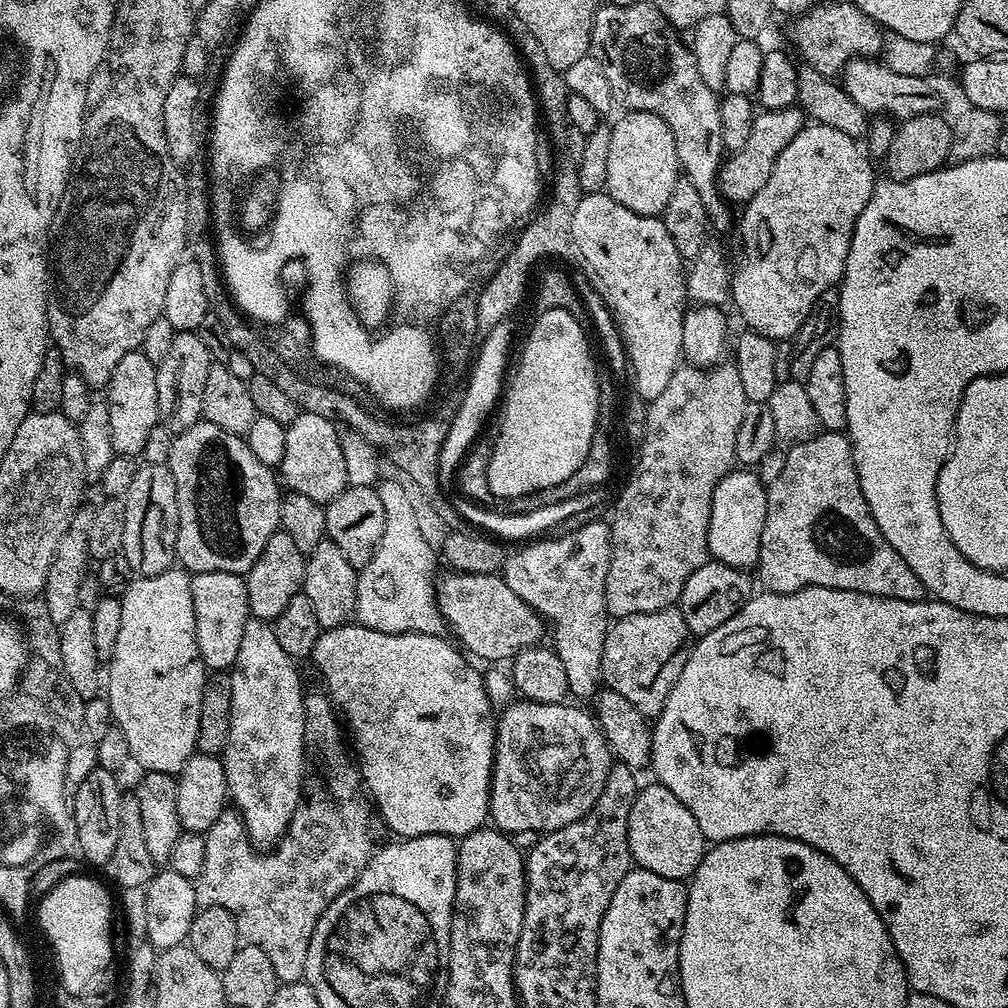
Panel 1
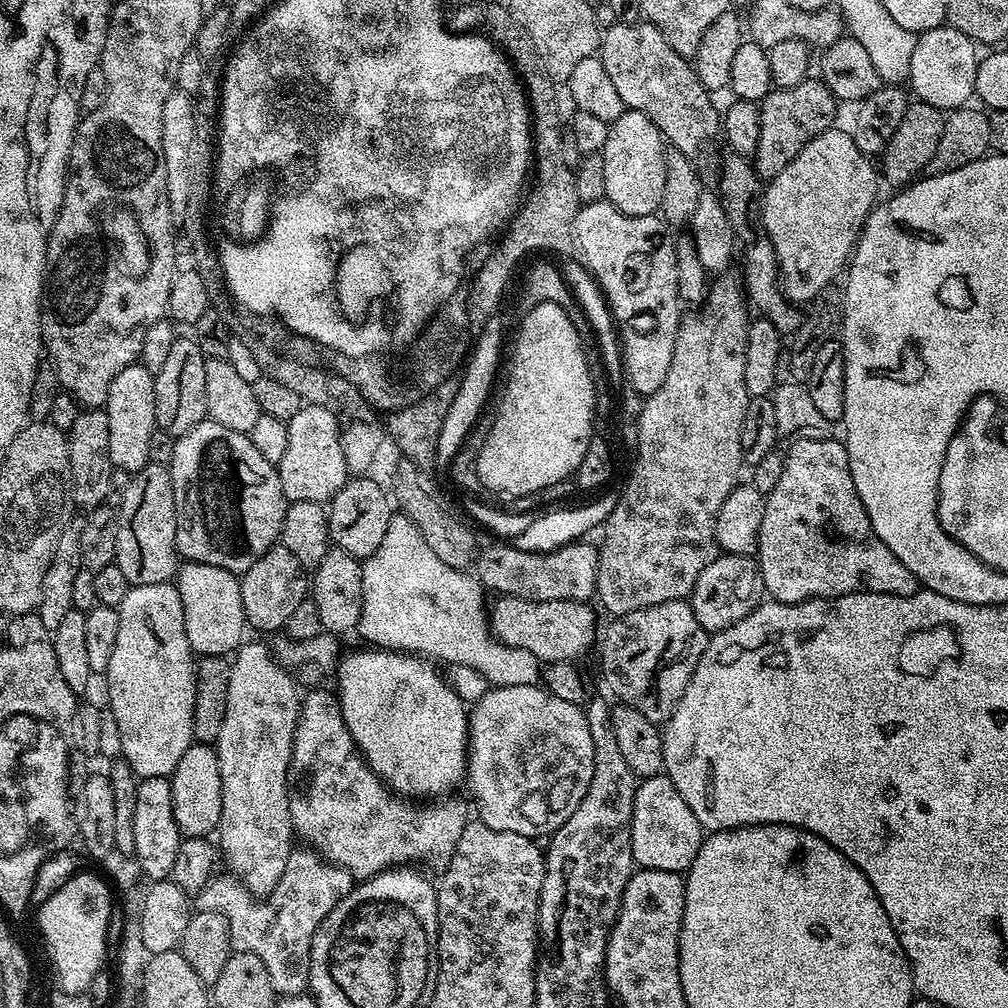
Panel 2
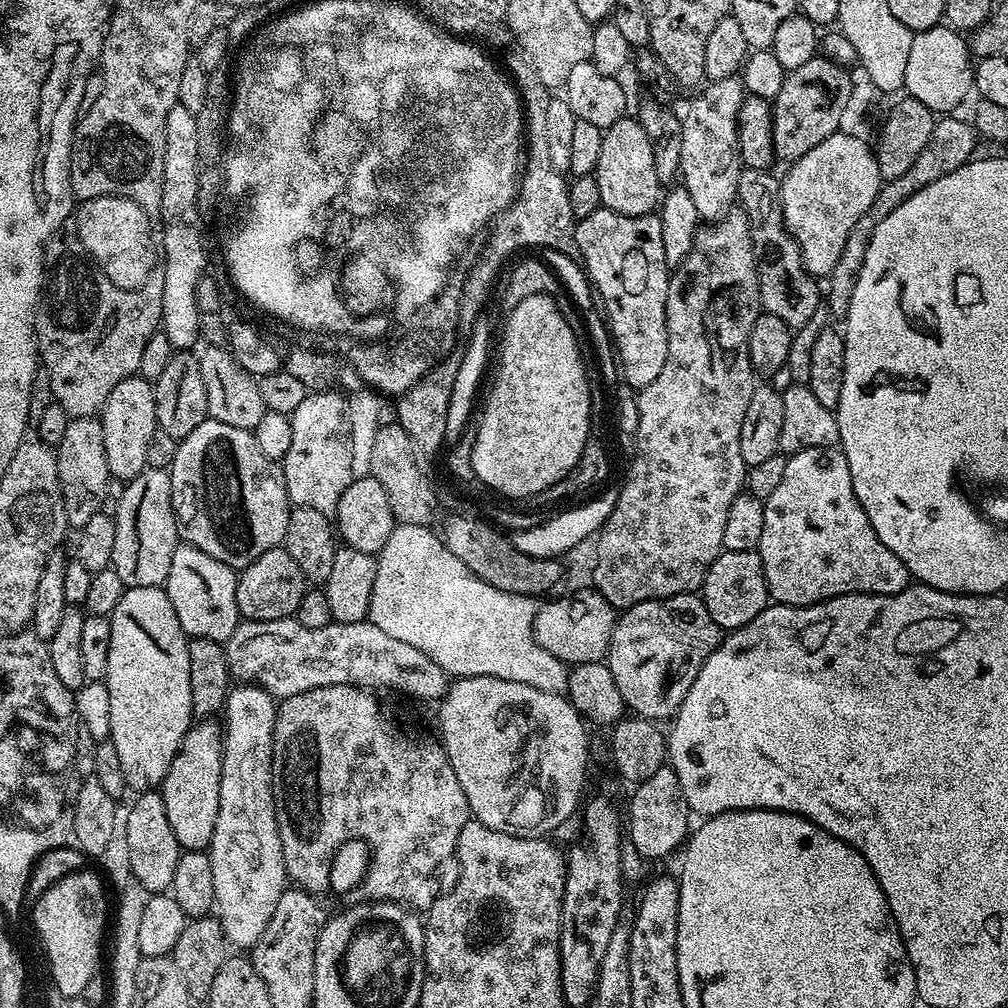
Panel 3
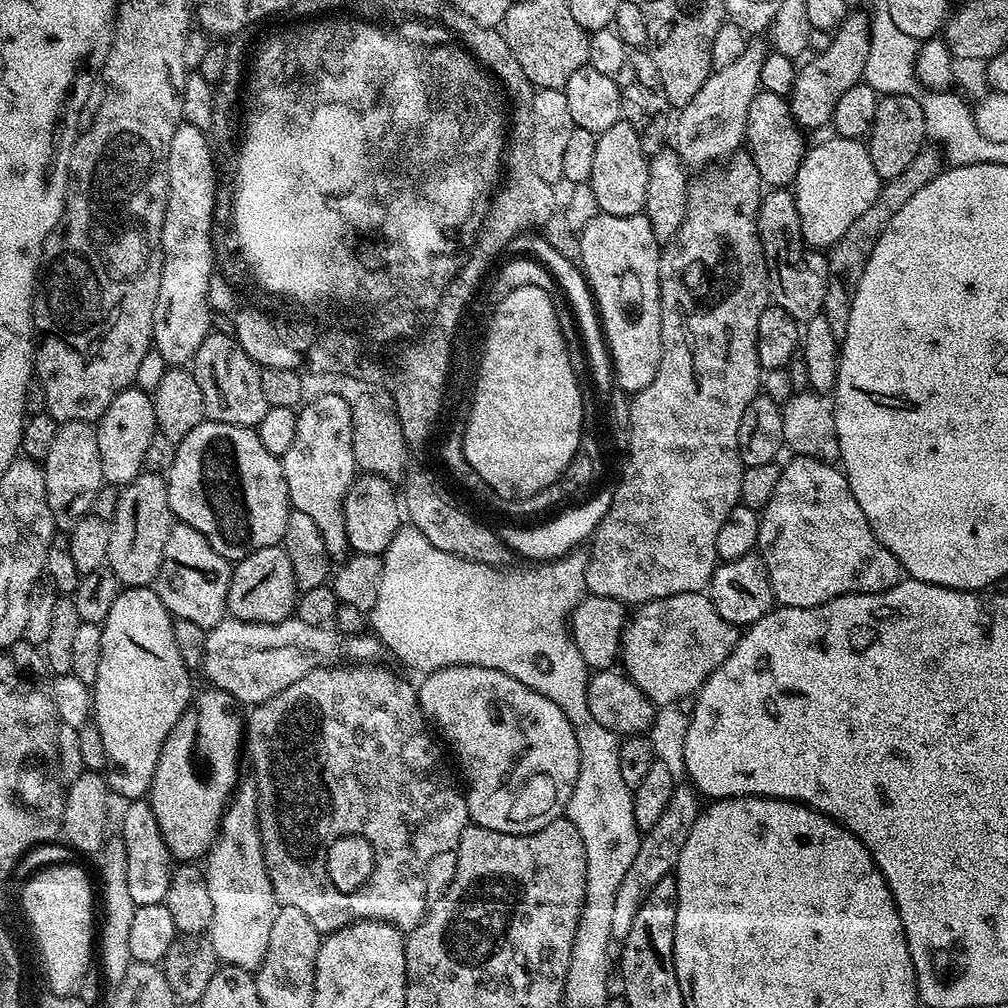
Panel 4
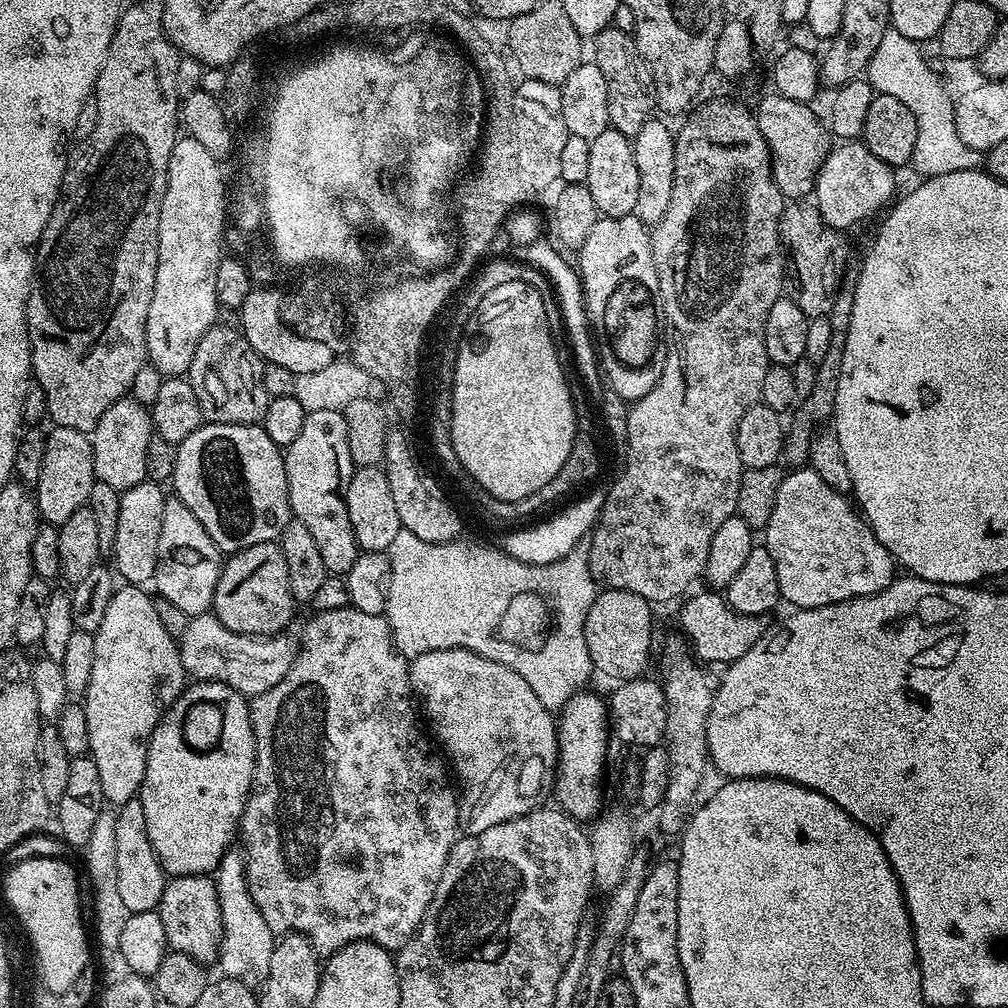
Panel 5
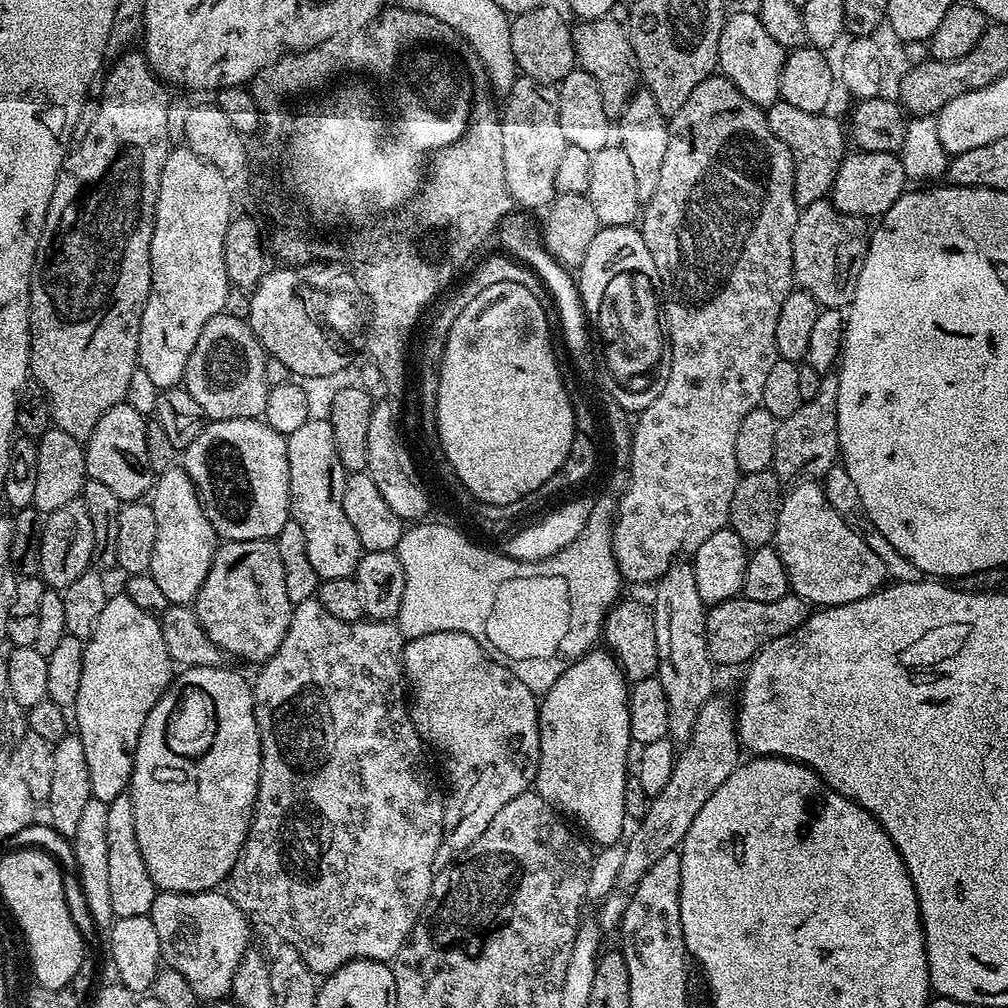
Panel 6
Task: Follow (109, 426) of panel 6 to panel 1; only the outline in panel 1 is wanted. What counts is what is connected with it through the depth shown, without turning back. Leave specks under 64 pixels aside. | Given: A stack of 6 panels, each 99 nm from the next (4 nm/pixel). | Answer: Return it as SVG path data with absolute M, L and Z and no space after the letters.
M142 351L131 352L118 362L114 369L112 381L106 385L106 403L110 410L110 442L117 456L136 458L140 456L142 446L146 446L146 438L150 430L158 423L158 382L156 381L156 365L146 358Z

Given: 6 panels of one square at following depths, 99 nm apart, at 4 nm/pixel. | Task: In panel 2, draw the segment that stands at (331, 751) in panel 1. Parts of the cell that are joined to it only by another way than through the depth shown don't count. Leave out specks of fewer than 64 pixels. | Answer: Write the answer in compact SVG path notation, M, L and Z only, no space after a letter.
M300 846L292 851L290 858L286 862L286 870L282 870L282 878L278 878L278 886L274 886L274 890L269 892L263 898L257 898L231 874L213 875L212 881L204 887L201 892L195 893L194 904L197 909L206 912L220 912L226 918L226 922L230 926L230 938L232 939L232 946L235 951L249 952L250 954L258 954L258 959L262 962L262 966L266 966L266 974L270 978L270 986L272 991L276 993L277 997L283 998L285 996L299 996L309 991L310 985L308 979L310 978L310 950L312 949L312 939L318 930L318 926L326 918L326 914L330 914L330 910L334 910L334 906L338 902L342 902L342 898L346 898L346 894L350 894L354 887L354 877L347 868L342 868L338 864L330 864L318 852L309 850L307 847Z

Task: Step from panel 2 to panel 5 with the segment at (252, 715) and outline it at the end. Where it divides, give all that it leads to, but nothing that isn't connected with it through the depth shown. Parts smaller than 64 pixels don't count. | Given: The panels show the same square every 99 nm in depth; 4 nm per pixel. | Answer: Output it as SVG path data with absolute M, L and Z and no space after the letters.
M229 850L214 869L218 906L222 910L222 926L224 936L220 939L220 955L218 965L225 977L242 982L253 990L259 989L270 974L270 954L274 950L276 940L270 926L266 926L266 918L254 906L254 898L248 893L248 879L244 876L244 858L239 851Z

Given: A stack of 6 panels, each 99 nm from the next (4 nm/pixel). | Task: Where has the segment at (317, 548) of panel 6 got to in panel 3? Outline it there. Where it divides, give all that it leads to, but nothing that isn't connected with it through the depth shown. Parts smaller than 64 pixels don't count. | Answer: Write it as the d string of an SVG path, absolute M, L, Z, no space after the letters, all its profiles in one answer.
M336 390L309 391L306 398L302 398L298 410L292 412L294 435L290 441L290 451L282 462L282 471L289 501L295 507L309 508L329 514L335 513L338 498L346 494L346 486L354 479L352 472L352 413L349 401L339 396Z

